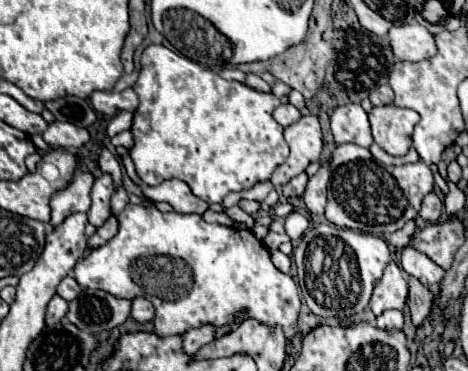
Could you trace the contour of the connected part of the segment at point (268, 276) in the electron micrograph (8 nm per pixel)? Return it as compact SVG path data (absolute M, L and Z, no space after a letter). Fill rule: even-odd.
M127 203L121 211L121 227L117 235L103 247L93 249L87 257L83 257L75 265L73 277L83 289L101 289L119 299L147 297L155 307L153 333L159 337L181 335L201 325L221 327L235 321L257 319L267 327L281 327L285 339L291 341L297 333L297 317L301 307L297 285L289 275L281 273L273 265L265 243L251 233L253 231L249 229L205 223L201 215L161 213L155 207Z

